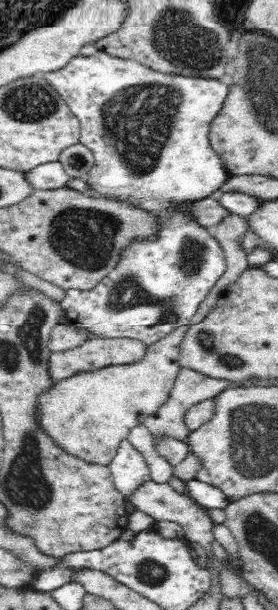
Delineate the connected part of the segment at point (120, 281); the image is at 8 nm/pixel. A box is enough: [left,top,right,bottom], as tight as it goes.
[42,51,230,330]

